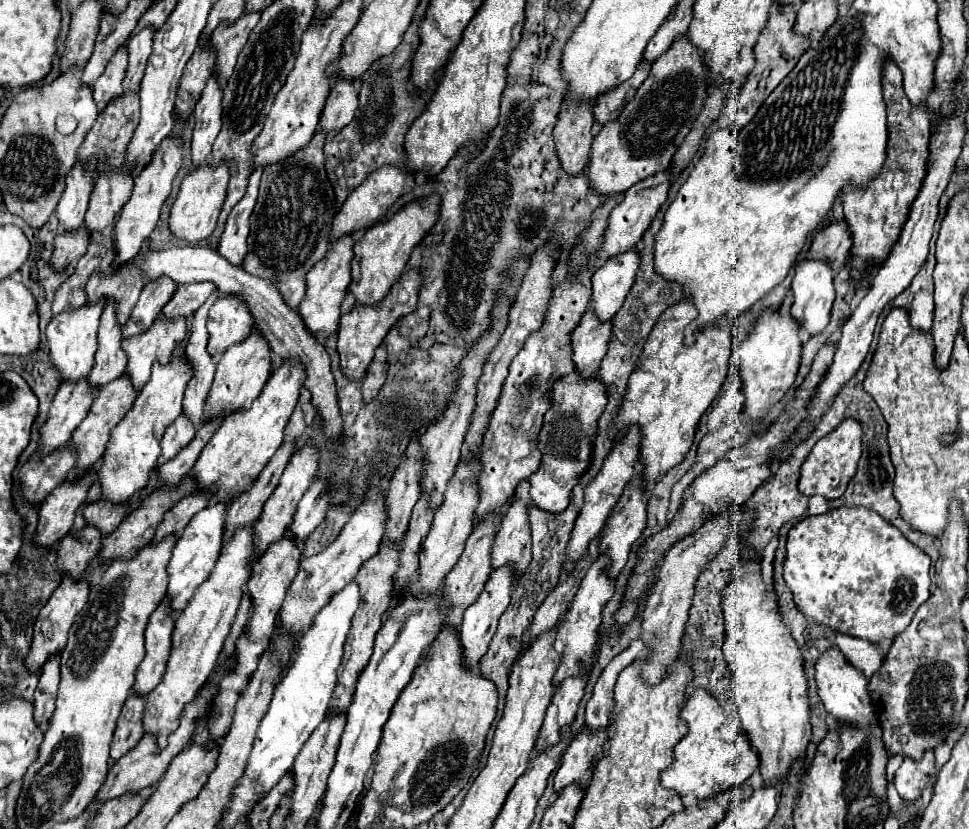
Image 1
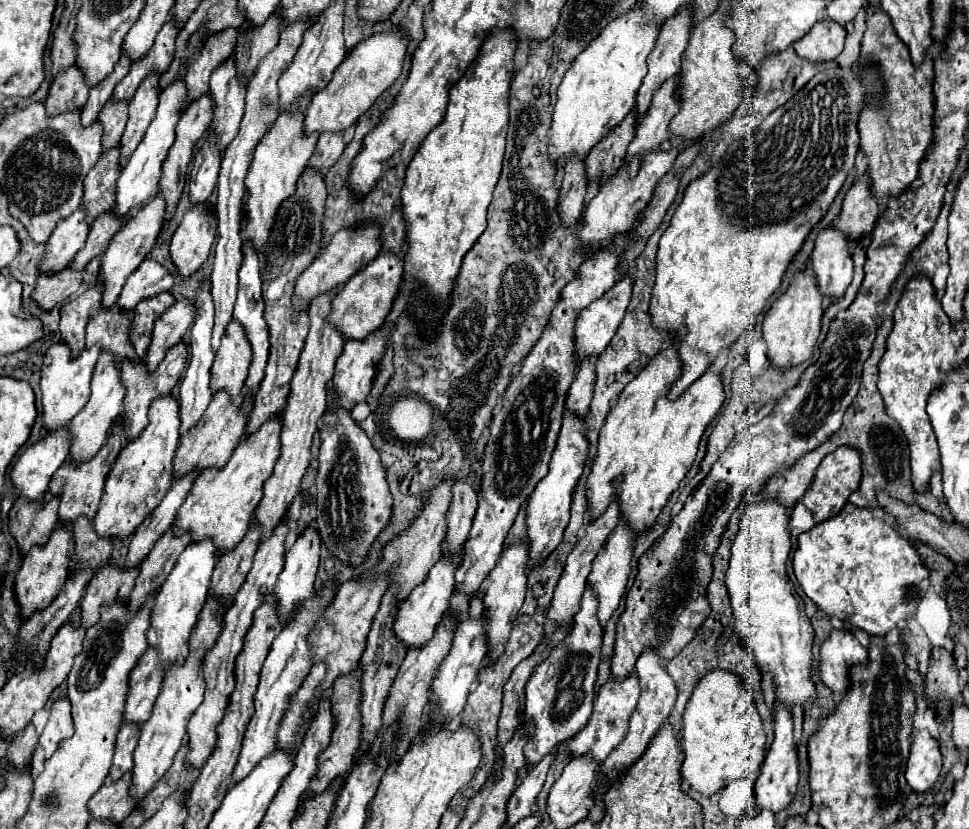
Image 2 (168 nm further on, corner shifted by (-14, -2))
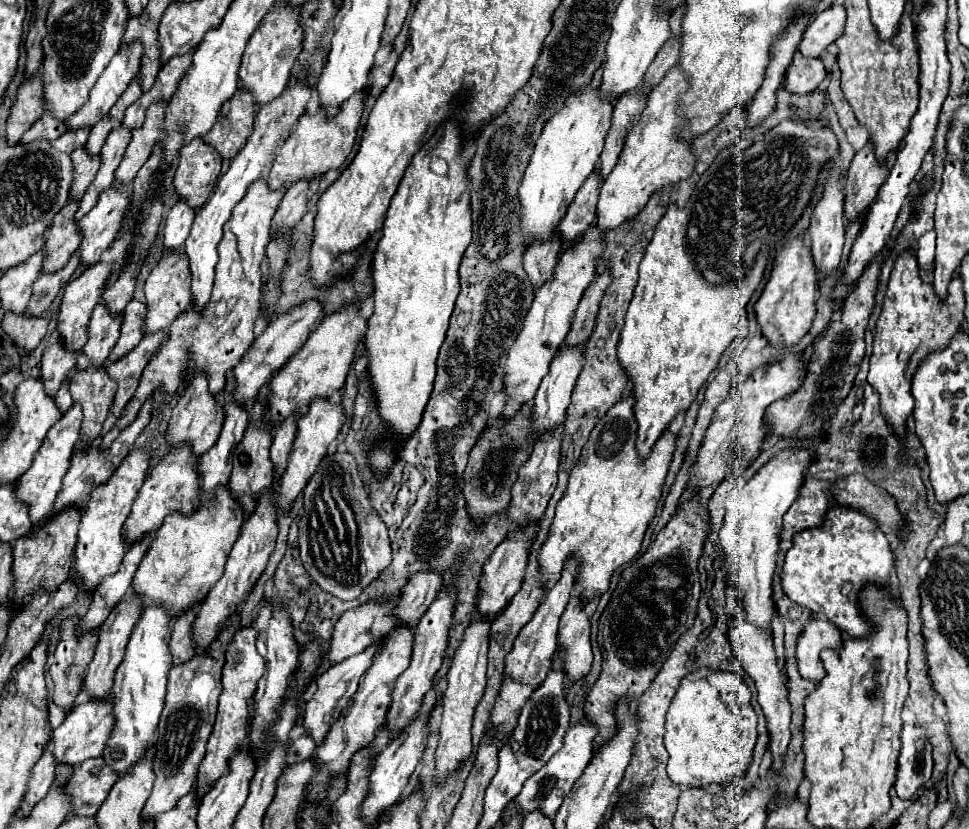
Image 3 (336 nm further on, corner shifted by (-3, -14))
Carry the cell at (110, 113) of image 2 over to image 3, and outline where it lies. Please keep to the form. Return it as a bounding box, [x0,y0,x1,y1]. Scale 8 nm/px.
[71,146,101,200]

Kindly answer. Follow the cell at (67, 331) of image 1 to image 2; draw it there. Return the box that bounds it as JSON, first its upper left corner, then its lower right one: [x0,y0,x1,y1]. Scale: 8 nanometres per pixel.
[40,344,100,432]

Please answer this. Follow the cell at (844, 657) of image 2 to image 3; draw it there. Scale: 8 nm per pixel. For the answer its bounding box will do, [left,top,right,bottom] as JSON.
[797,620,843,682]

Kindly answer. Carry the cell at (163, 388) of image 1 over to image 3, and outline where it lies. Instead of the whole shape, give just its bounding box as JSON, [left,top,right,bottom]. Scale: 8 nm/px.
[75,448,151,590]

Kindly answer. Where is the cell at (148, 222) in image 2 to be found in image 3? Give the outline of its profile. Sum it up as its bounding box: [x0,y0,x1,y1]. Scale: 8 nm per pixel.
[59,262,113,350]

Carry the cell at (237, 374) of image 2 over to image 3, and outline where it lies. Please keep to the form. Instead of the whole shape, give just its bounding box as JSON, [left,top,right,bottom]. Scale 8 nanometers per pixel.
[167,372,225,456]

